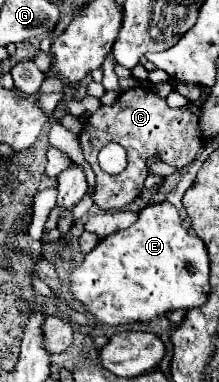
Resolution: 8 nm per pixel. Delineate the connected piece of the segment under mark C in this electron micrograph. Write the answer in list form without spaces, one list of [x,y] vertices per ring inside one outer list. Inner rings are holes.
[[[136,86],[122,92],[116,104],[102,106],[88,116],[88,124],[80,134],[80,146],[96,174],[94,202],[102,210],[120,210],[142,192],[146,180],[146,166],[152,156],[158,156],[162,162],[178,170],[188,166],[196,158],[196,154],[200,152],[200,148],[196,148],[196,114],[190,108],[170,108],[166,100],[152,90]],[[110,142],[118,142],[126,150],[128,158],[128,166],[116,176],[104,172],[98,166],[100,148]]]

